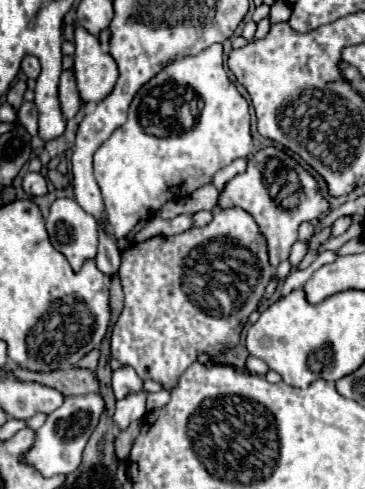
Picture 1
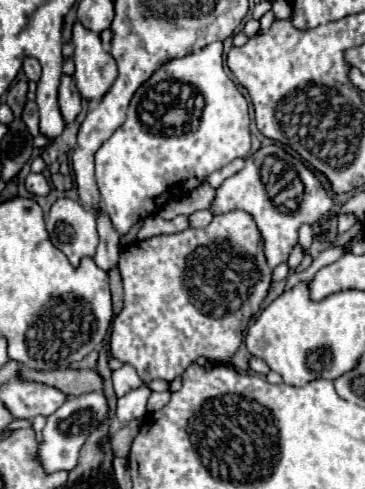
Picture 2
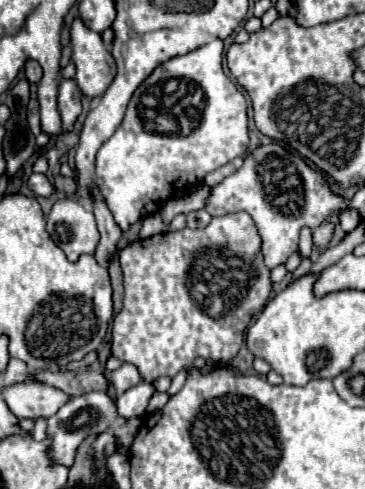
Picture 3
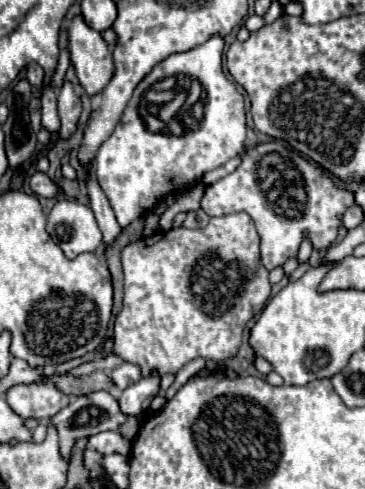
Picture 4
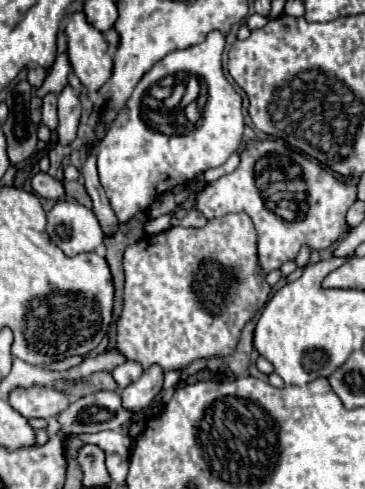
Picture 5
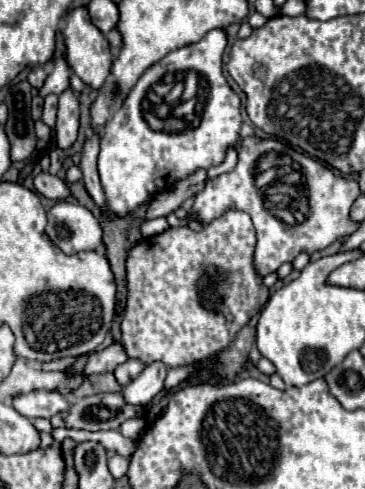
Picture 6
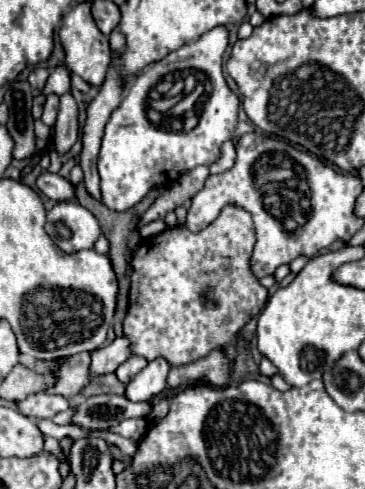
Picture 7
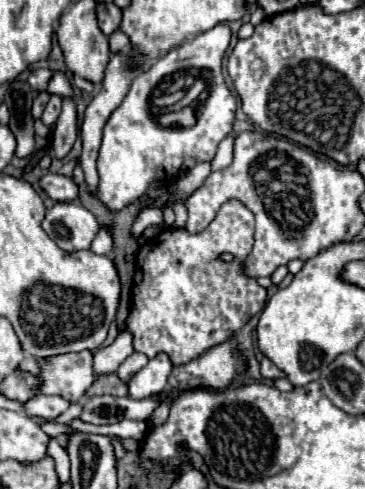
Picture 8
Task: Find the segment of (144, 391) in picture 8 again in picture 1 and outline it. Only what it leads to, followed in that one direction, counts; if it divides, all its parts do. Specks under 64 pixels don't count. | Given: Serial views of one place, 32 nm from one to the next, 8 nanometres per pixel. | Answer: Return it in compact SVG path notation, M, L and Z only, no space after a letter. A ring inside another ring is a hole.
M136 392L136 396L126 396L116 402L116 412L112 416L116 428L122 432L128 428L132 420L140 420L146 416L146 392Z

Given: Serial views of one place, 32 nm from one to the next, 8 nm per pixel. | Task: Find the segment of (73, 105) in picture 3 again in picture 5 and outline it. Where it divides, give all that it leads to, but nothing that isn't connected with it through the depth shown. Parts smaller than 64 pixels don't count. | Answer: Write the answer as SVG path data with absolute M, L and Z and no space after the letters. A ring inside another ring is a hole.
M66 84L66 88L58 94L58 118L60 118L60 126L56 130L58 142L68 144L74 140L80 120L80 100L70 84Z

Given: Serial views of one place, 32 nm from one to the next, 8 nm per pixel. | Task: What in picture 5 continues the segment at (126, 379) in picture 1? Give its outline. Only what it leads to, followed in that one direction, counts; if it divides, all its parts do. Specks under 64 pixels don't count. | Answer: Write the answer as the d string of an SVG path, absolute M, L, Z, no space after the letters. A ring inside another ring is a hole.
M124 362L122 366L118 366L118 368L112 370L112 378L116 380L116 384L118 384L120 390L126 388L128 384L136 382L140 376L142 376L140 364L132 364L132 362Z

